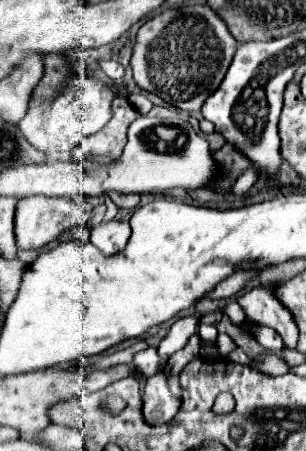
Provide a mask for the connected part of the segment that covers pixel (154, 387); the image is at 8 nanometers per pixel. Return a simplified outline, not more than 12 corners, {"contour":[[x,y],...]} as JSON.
{"contour":[[166,373],[144,385],[144,417],[168,423],[180,407]]}

